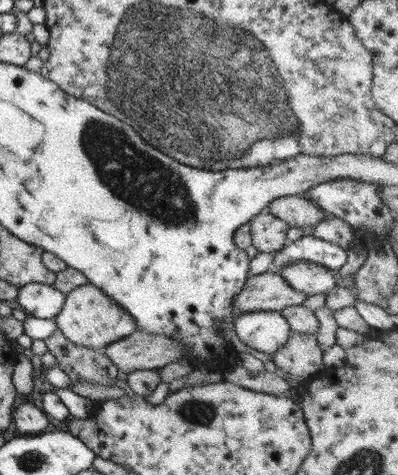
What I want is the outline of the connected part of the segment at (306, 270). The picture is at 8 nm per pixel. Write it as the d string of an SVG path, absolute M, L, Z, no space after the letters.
M295 261L285 265L279 274L294 289L308 295L327 294L338 285L334 277L335 271L311 261Z

